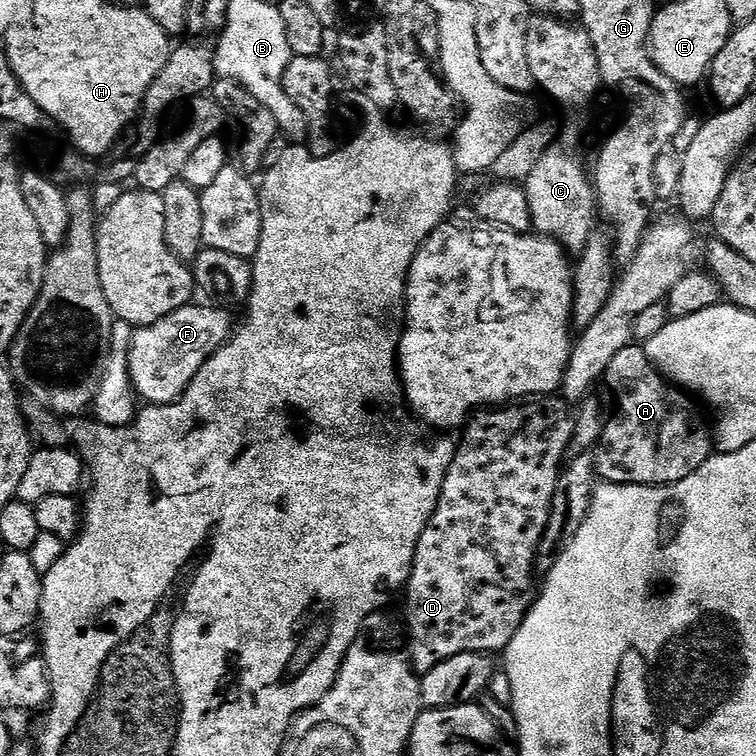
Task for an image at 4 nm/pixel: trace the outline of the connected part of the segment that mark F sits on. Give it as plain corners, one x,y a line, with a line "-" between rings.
199,302
188,304
184,308
174,310
174,314
166,314
158,322
154,322
145,328
135,329
132,345
129,350
129,378
135,395
141,401
148,404
170,404
179,400
186,389
192,385
194,374
202,370
202,366
210,357
230,339
230,327
228,328
228,316
219,312
216,308
203,308

